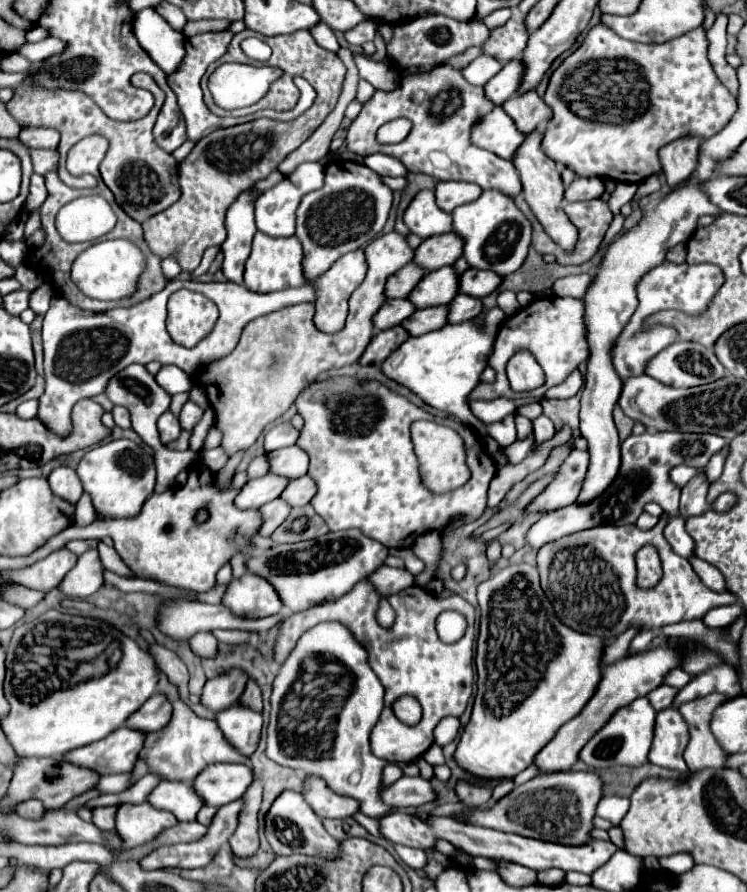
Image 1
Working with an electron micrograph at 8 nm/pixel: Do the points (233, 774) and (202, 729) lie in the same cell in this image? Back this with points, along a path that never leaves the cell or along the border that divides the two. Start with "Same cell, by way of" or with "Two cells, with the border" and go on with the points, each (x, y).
Two cells, with the border (193, 782), (194, 778), (197, 778), (197, 775), (202, 770), (211, 765), (219, 763), (249, 763)

